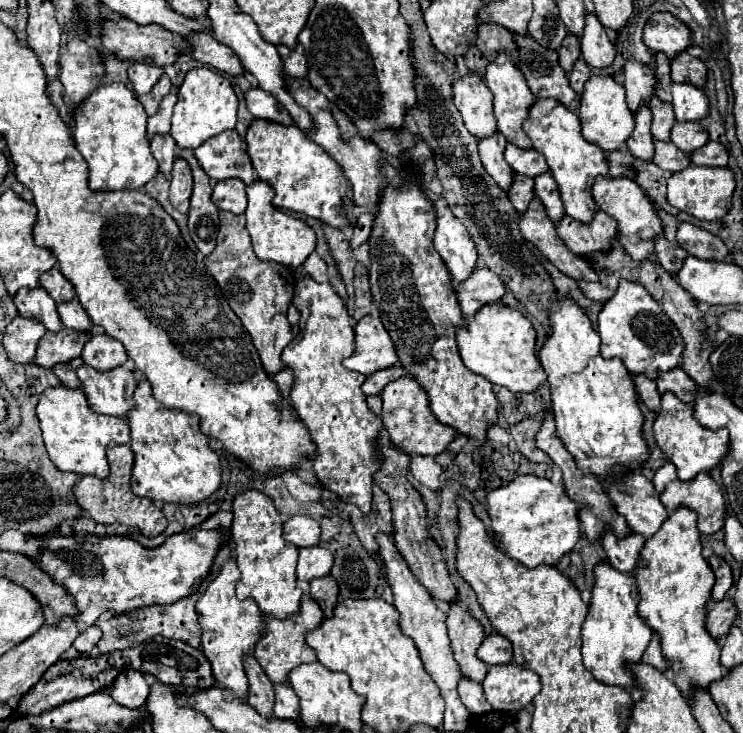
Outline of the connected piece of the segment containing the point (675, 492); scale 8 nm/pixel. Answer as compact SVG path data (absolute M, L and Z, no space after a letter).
M666 463L656 471L654 487L660 493L660 501L664 503L664 507L668 511L676 511L678 507L688 507L688 509L696 511L696 515L698 515L698 531L702 535L712 535L712 533L716 533L716 531L720 531L724 527L724 513L726 513L724 495L722 495L720 485L710 475L702 473L696 479L684 483L684 481L678 479L674 463Z

